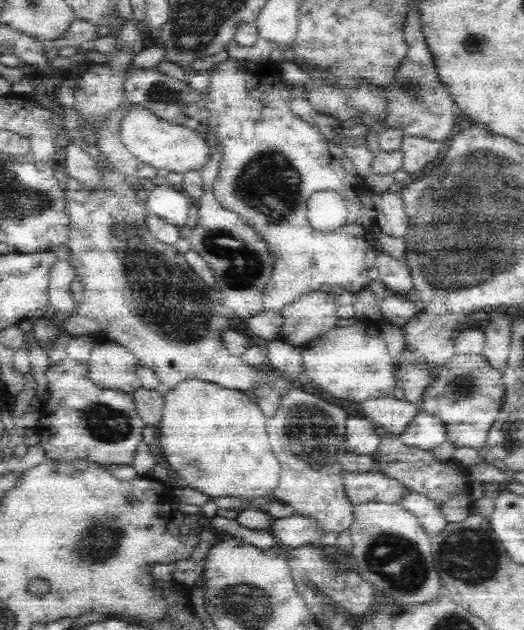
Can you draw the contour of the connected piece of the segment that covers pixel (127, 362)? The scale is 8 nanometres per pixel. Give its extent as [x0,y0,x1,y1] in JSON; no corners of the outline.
[85,339,142,393]

